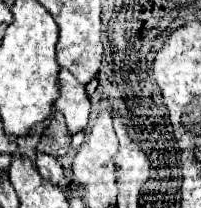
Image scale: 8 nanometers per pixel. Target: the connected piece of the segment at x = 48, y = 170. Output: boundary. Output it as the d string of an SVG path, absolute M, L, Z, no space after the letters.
M37 152L37 170L39 174L45 178L45 180L51 180L55 184L61 184L63 182L63 168L59 164L57 158L49 156L49 154L43 154L43 152Z

